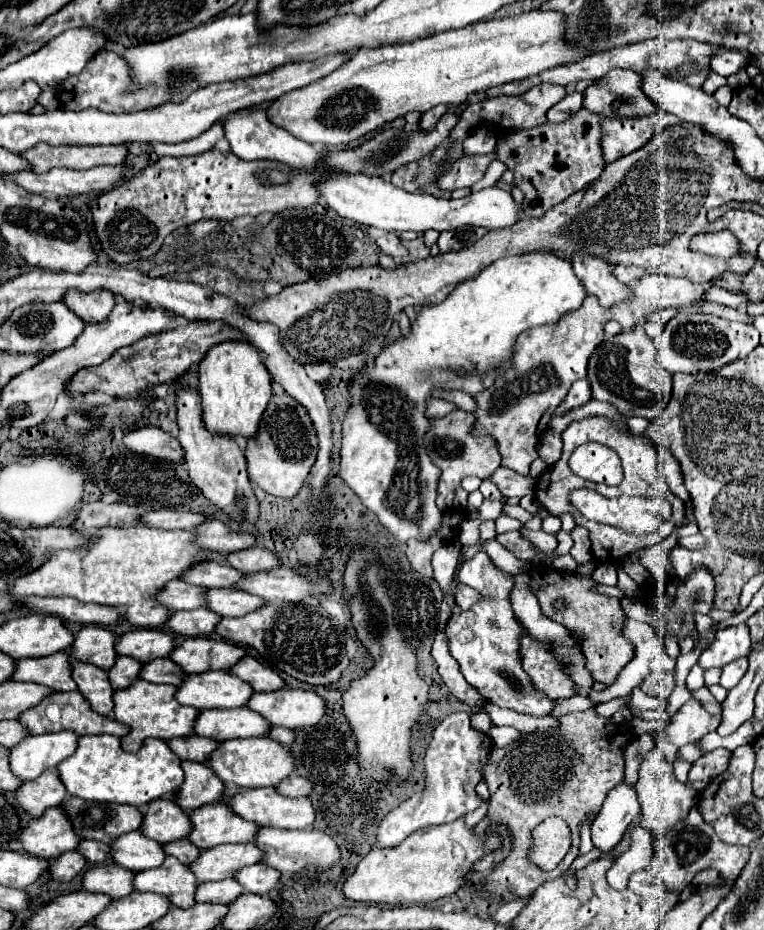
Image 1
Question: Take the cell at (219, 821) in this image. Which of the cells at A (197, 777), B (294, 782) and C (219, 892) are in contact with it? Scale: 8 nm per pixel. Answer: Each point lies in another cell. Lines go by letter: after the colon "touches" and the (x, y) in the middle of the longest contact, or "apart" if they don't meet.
A: touches (204, 805)
B: apart
C: apart

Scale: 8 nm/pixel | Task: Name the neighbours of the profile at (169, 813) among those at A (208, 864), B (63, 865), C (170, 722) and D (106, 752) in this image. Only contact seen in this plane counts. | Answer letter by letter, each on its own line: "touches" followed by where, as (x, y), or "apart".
A: apart
B: apart
C: apart
D: touches (158, 799)

